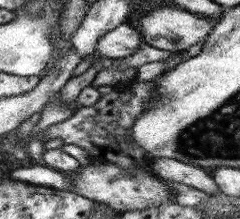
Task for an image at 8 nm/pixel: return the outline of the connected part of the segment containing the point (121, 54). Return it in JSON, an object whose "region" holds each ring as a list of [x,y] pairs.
{"region":[[[124,22],[104,32],[96,40],[94,51],[102,57],[126,58],[132,52],[136,52],[140,46],[145,46],[142,35],[132,22]]]}

